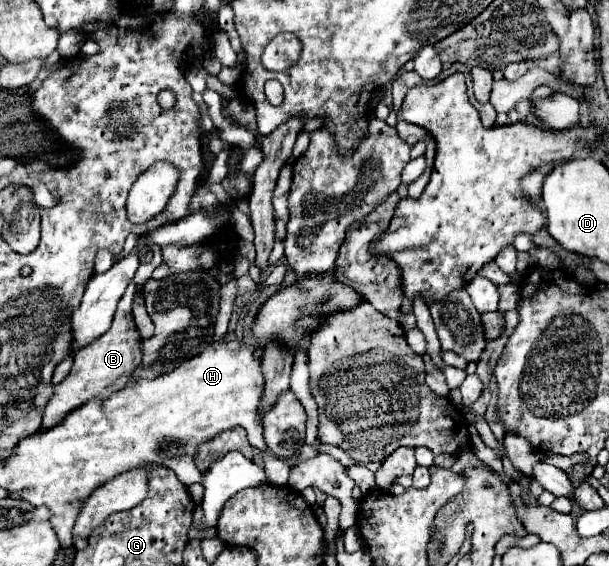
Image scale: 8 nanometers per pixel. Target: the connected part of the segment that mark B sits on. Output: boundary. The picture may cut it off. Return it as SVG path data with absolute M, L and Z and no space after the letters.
M130 283L124 297L118 303L110 331L106 331L106 335L102 335L102 339L96 339L90 347L86 347L86 351L78 351L78 355L74 355L74 365L72 365L68 377L60 385L54 387L54 395L46 403L40 429L56 427L76 407L82 407L84 403L88 403L92 399L100 399L100 401L108 399L114 391L122 389L132 379L132 373L140 365L140 359L142 359L142 351L138 347L140 335L138 335L138 329L136 329L134 317L132 317L134 297L136 297L136 285Z

